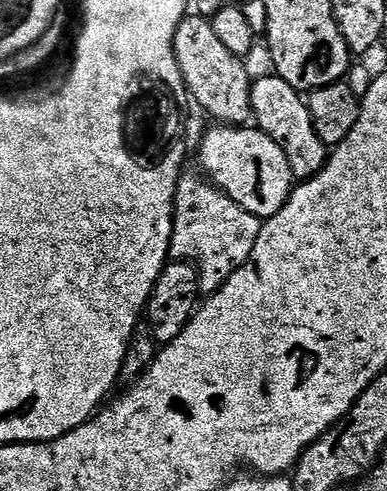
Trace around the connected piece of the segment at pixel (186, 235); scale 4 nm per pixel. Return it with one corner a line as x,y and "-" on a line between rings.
190,172
178,179
174,201
174,227
170,241
170,258
175,262
192,262
198,269
198,289
203,295
214,294
252,256
256,236
260,236
263,219
240,208
223,190
205,177
193,178

